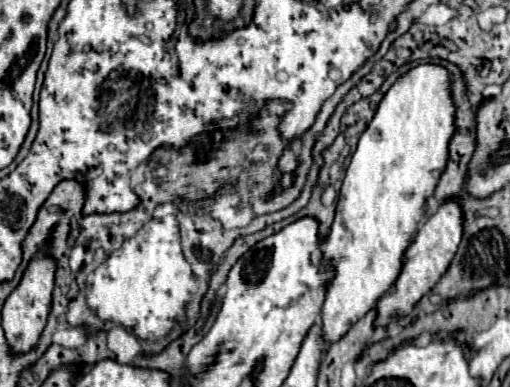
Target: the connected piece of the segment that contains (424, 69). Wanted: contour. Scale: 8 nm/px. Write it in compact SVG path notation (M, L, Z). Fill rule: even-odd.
M422 64L422 66L416 66L412 68L410 72L406 72L402 78L396 80L396 84L386 92L386 96L382 98L372 122L368 124L368 128L364 130L364 134L360 136L360 142L358 142L358 148L356 152L352 154L352 160L350 160L350 166L346 170L346 176L344 176L344 184L342 184L342 190L340 190L340 198L338 198L338 206L336 206L336 216L334 216L334 224L332 224L332 230L328 234L328 238L324 238L322 242L322 256L324 256L324 266L326 268L332 268L334 270L334 278L326 284L326 296L324 296L324 304L322 304L322 312L320 312L320 326L324 326L324 342L328 342L328 346L332 342L338 342L360 318L364 318L376 304L376 300L380 296L384 296L390 286L394 284L400 268L402 268L402 254L406 252L408 244L412 242L412 236L418 228L418 224L424 220L424 204L426 200L432 196L436 184L438 184L438 178L440 174L444 172L446 168L446 162L448 162L448 142L454 134L454 104L452 104L452 96L450 96L450 76L446 72L446 68L442 66L434 66L434 64Z

